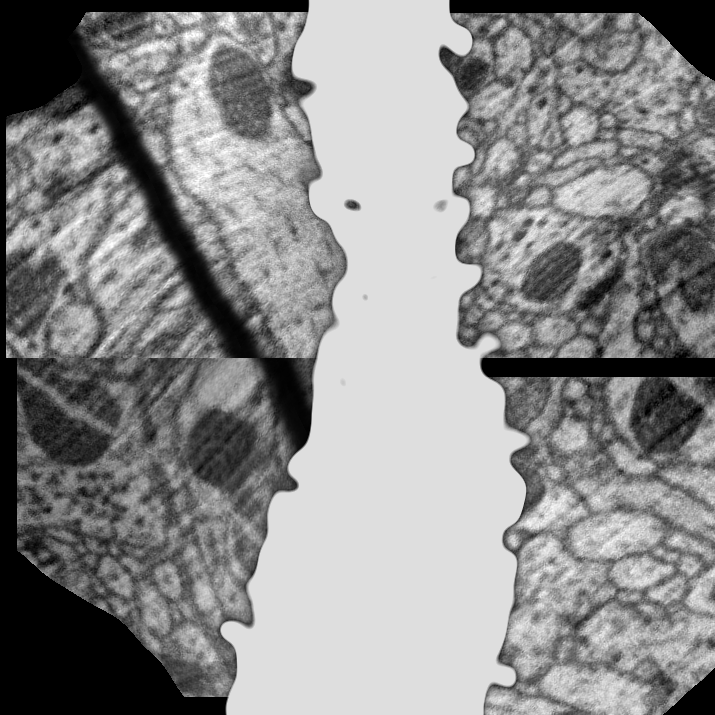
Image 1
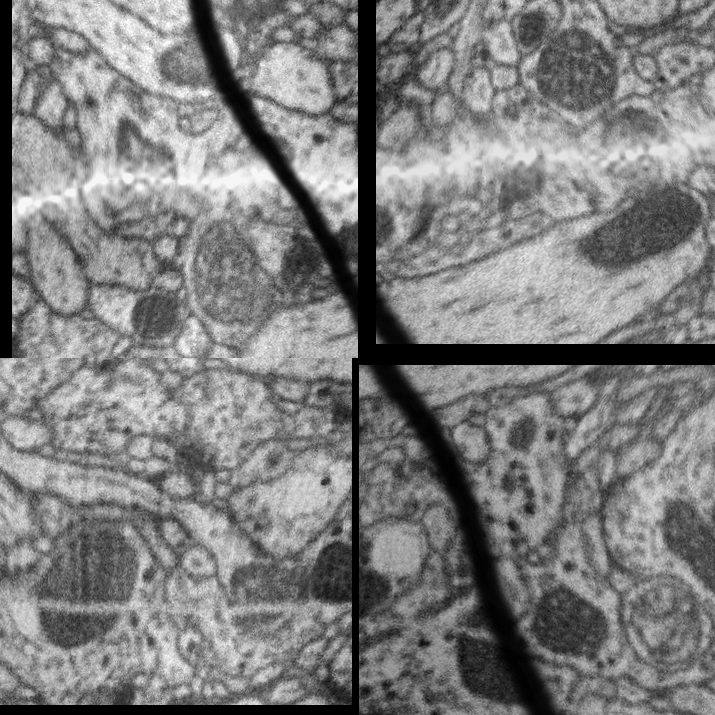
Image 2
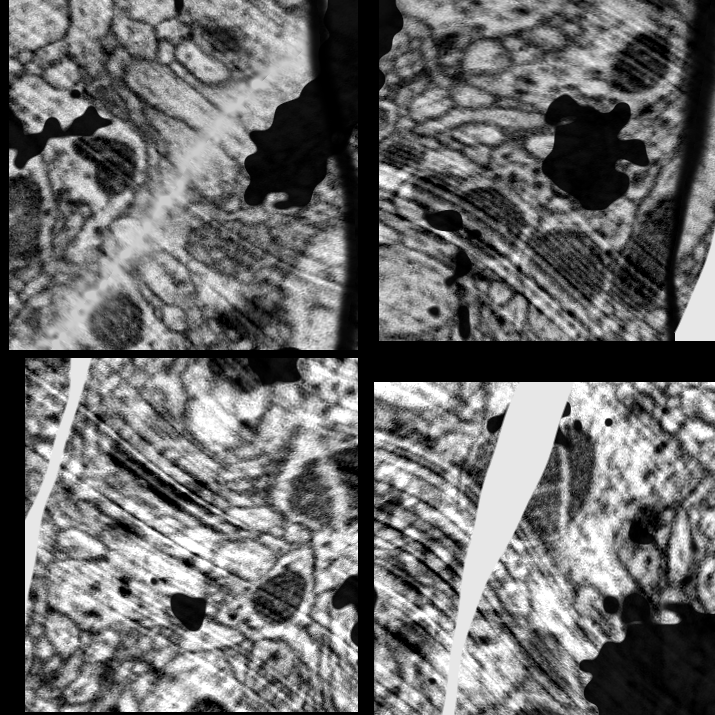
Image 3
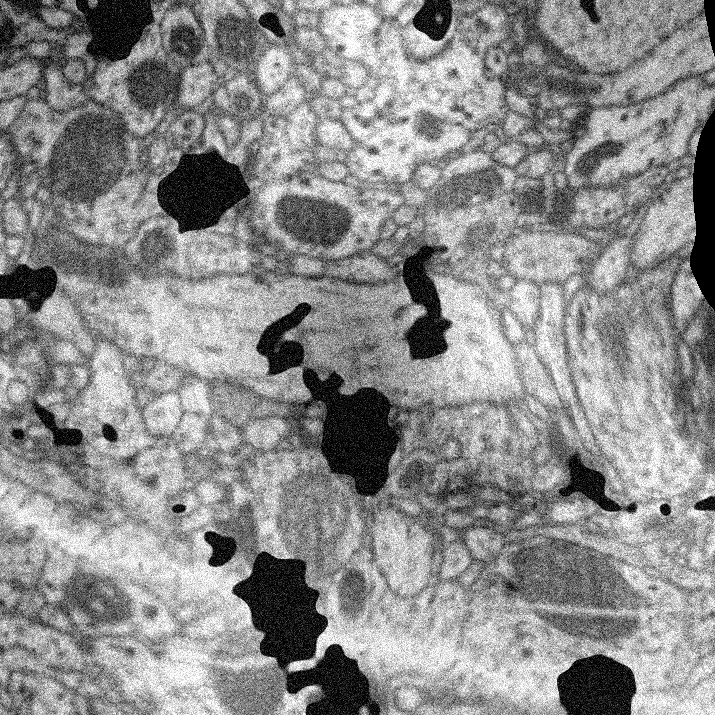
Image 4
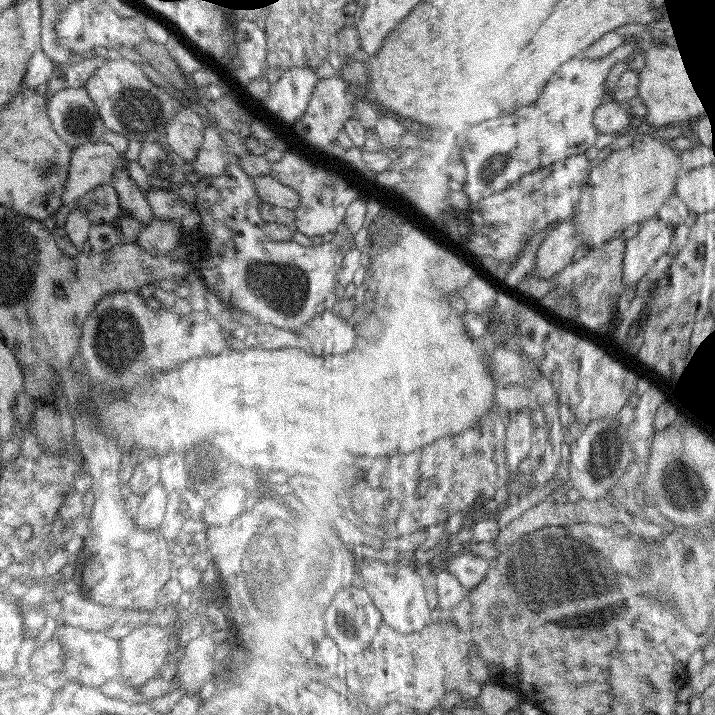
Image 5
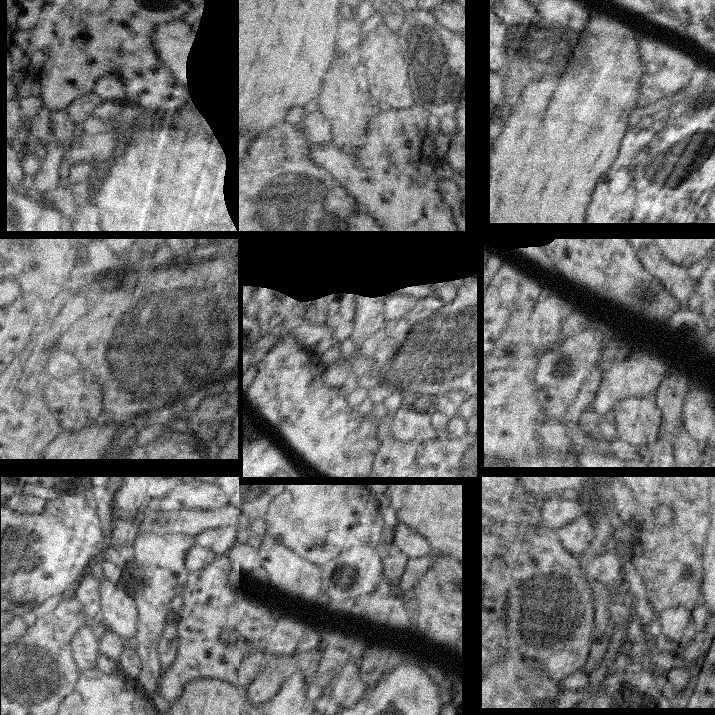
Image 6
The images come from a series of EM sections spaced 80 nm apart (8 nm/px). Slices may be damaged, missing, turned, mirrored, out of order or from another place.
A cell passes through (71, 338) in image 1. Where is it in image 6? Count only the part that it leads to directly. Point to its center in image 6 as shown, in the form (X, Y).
(639, 420)

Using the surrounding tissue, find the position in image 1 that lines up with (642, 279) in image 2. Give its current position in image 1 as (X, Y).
(207, 129)

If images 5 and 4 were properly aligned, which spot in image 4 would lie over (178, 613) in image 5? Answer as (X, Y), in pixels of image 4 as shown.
(189, 526)

